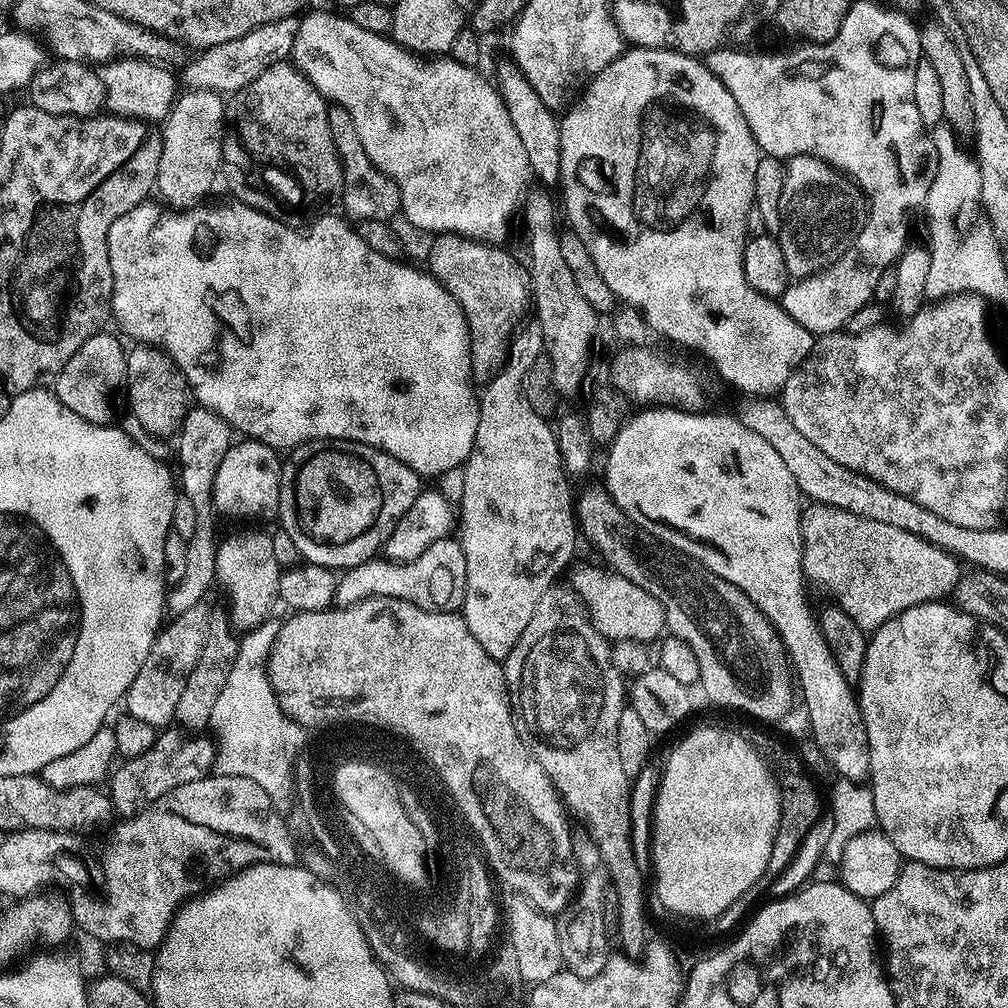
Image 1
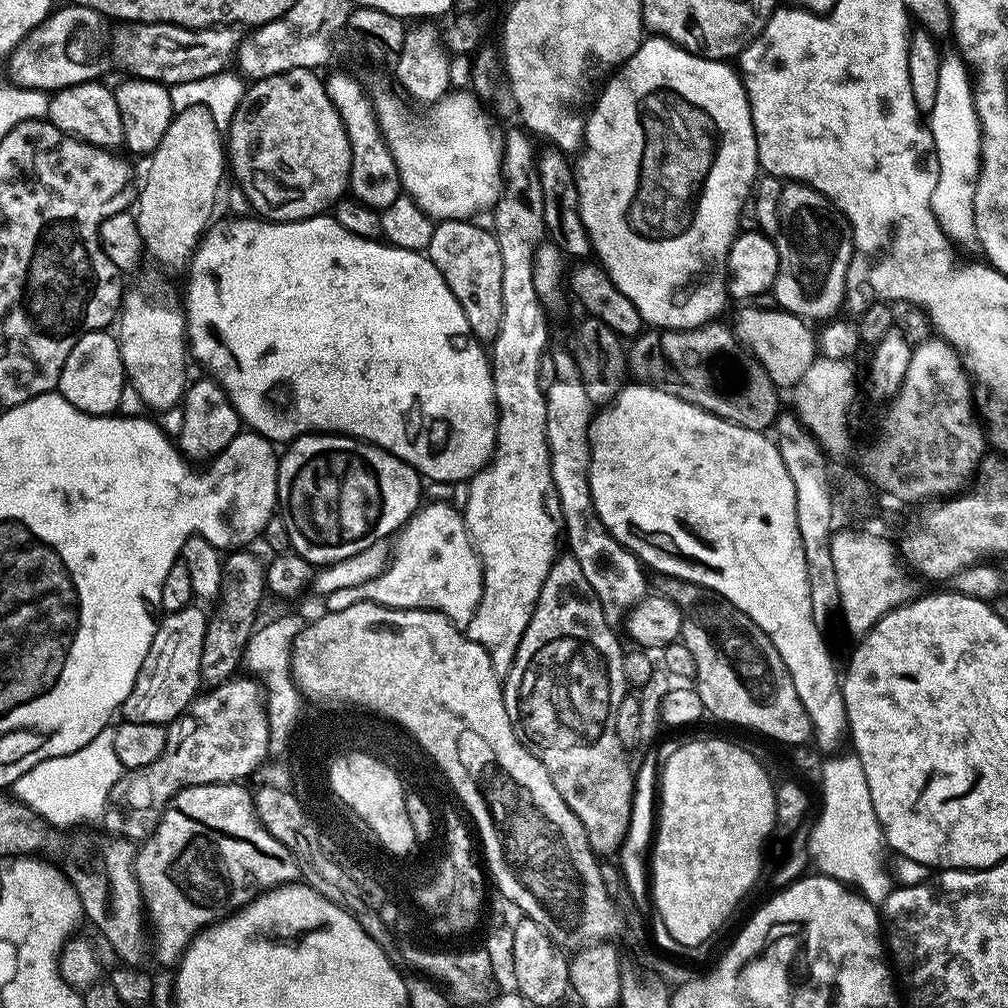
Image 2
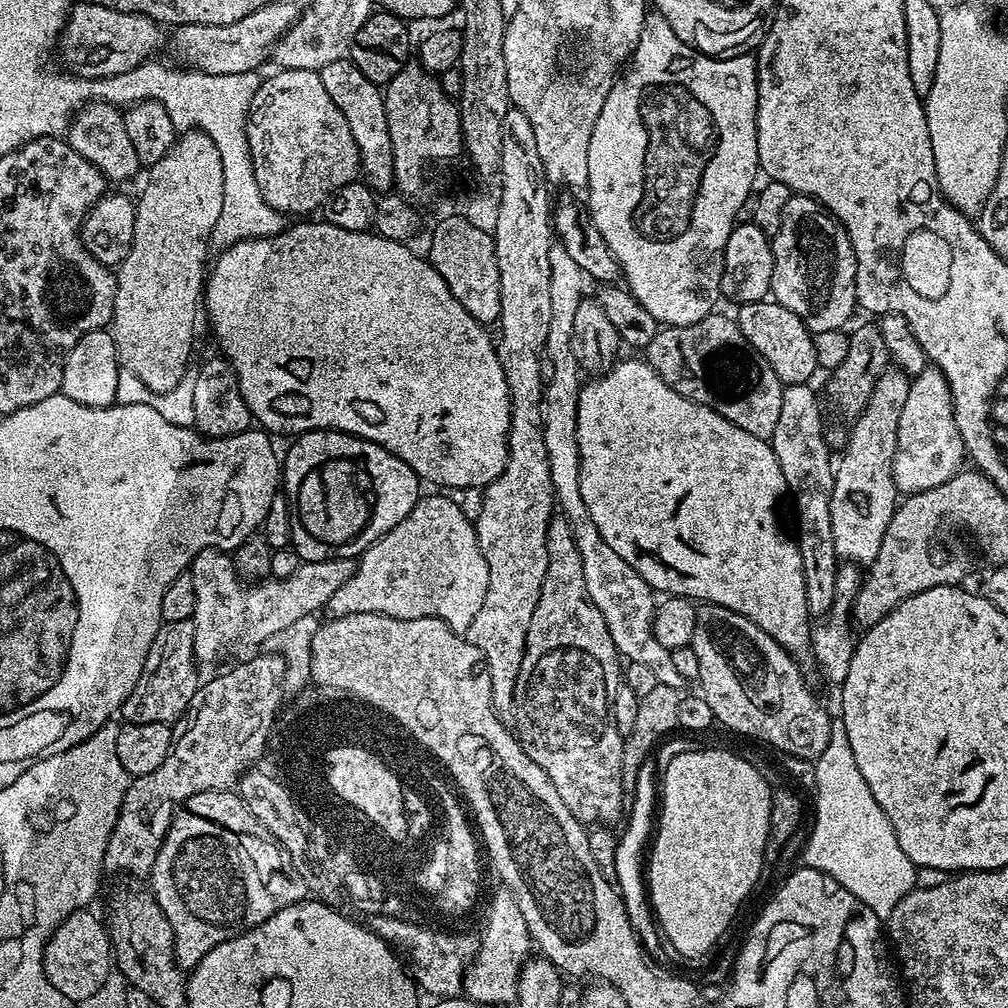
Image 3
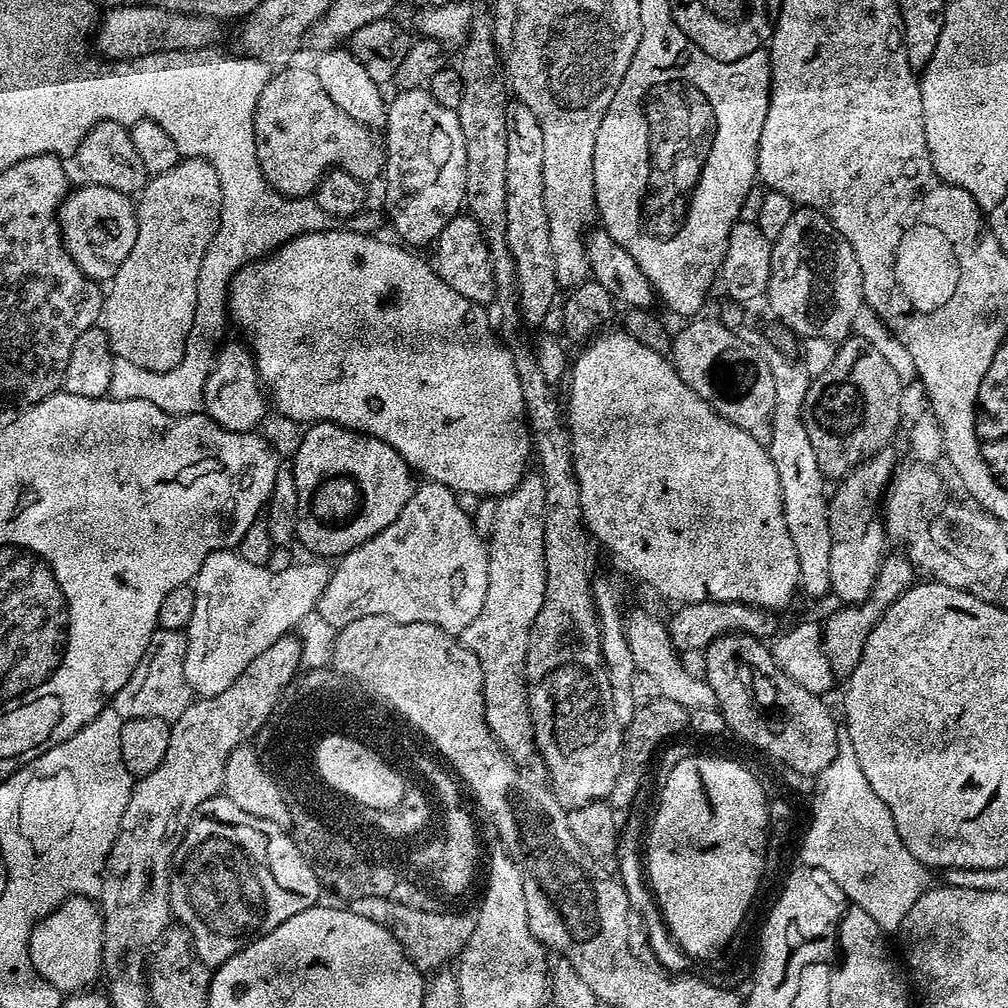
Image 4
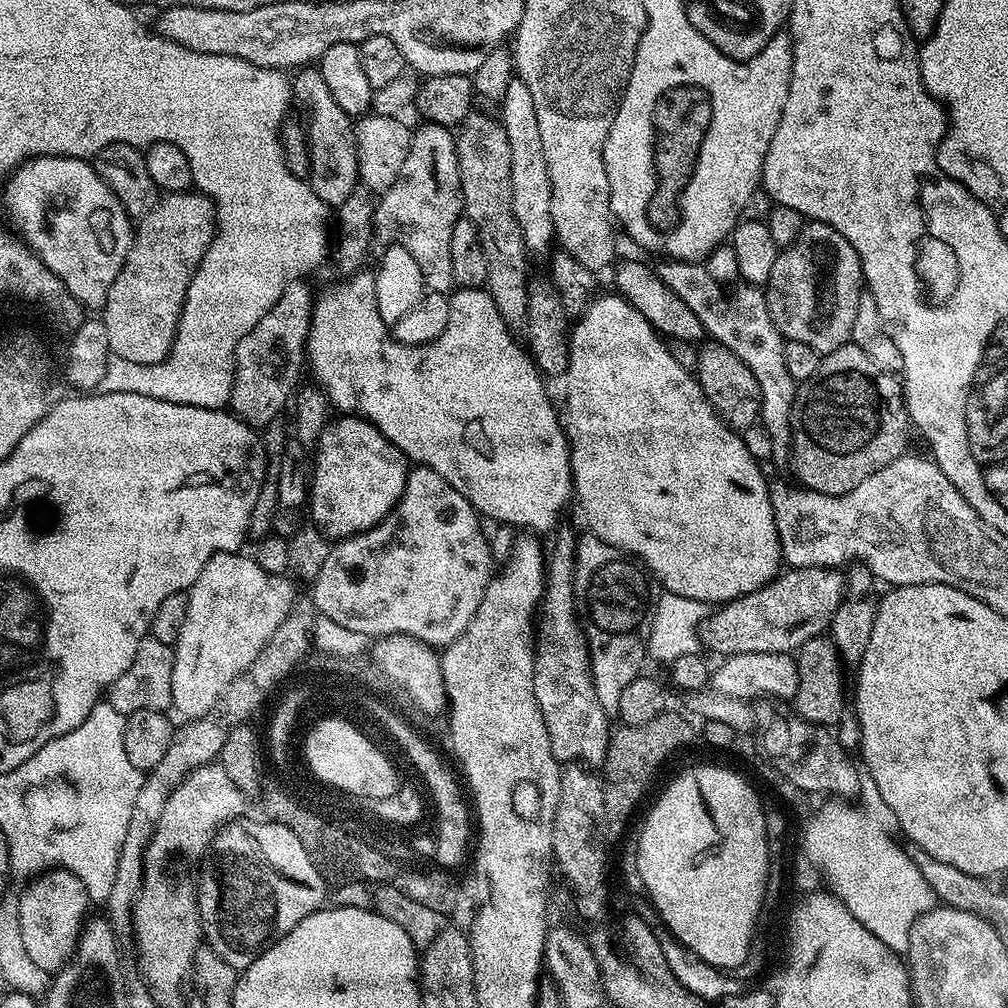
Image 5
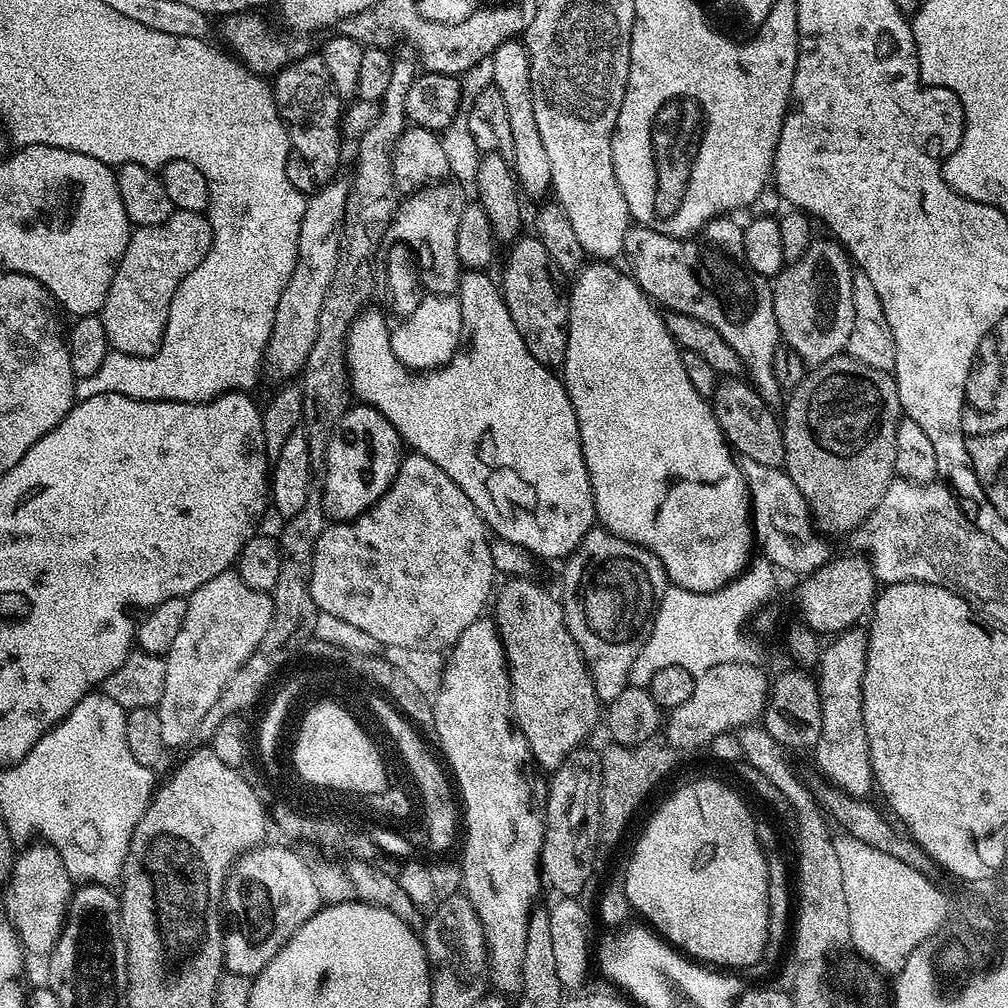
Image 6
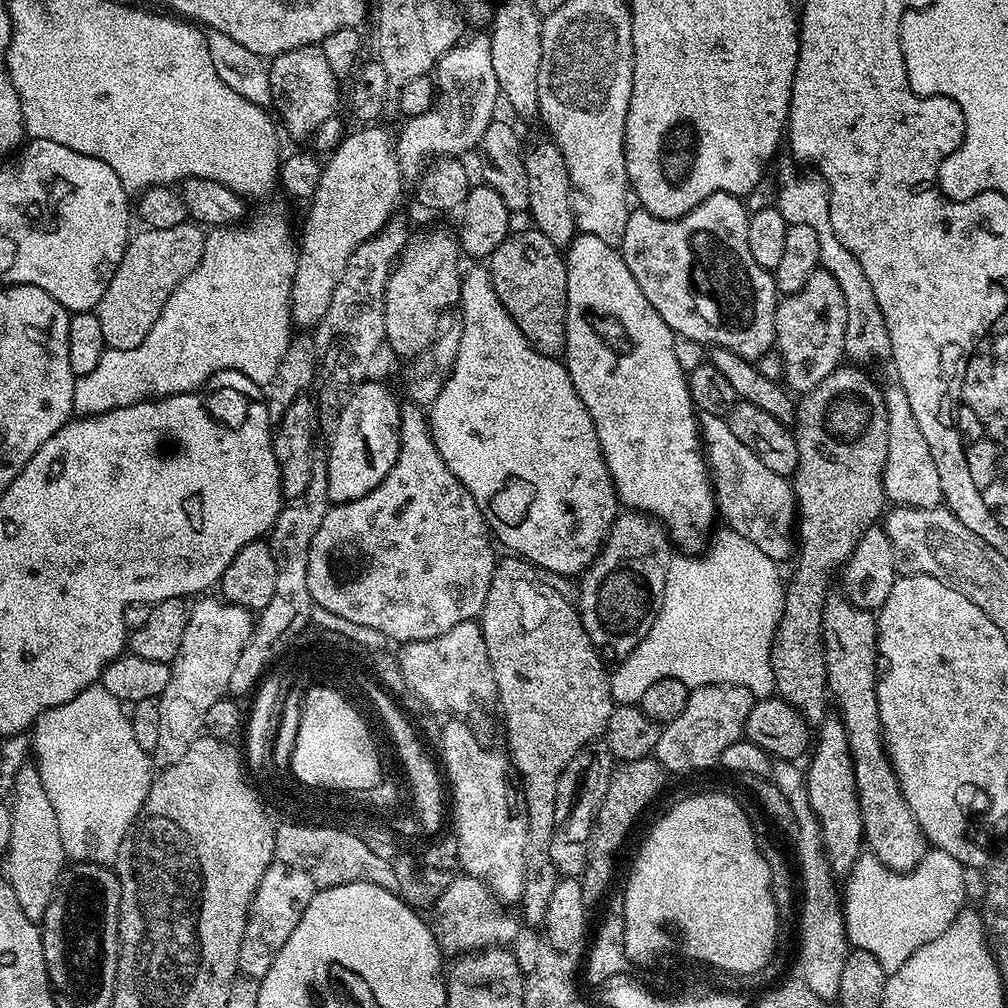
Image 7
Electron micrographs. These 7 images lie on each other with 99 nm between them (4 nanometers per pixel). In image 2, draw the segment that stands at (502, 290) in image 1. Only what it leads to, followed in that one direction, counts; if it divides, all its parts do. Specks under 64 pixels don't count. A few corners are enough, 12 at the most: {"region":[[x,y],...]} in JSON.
{"region":[[460,220],[460,298],[477,340],[504,314],[495,231]]}

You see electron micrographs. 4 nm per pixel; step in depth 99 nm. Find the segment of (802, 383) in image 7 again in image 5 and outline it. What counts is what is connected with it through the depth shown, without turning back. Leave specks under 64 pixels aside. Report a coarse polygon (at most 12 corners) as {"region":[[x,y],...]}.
{"region":[[808,220],[777,251],[764,297],[785,341],[852,339],[864,271]]}

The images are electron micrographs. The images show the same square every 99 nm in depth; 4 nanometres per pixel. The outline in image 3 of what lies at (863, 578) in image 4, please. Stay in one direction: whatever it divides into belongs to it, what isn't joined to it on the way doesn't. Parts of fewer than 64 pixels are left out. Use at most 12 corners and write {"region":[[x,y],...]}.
{"region":[[889,367],[834,468],[841,561],[868,566],[898,507],[909,373]]}

